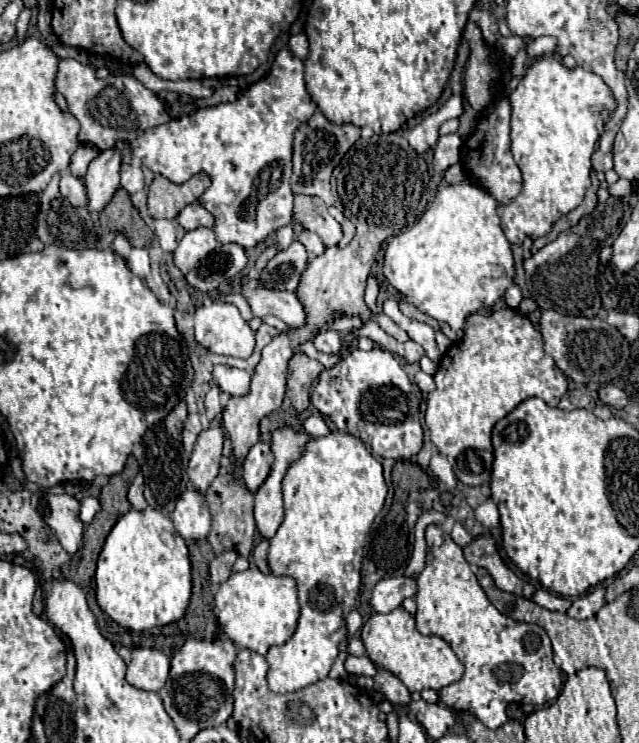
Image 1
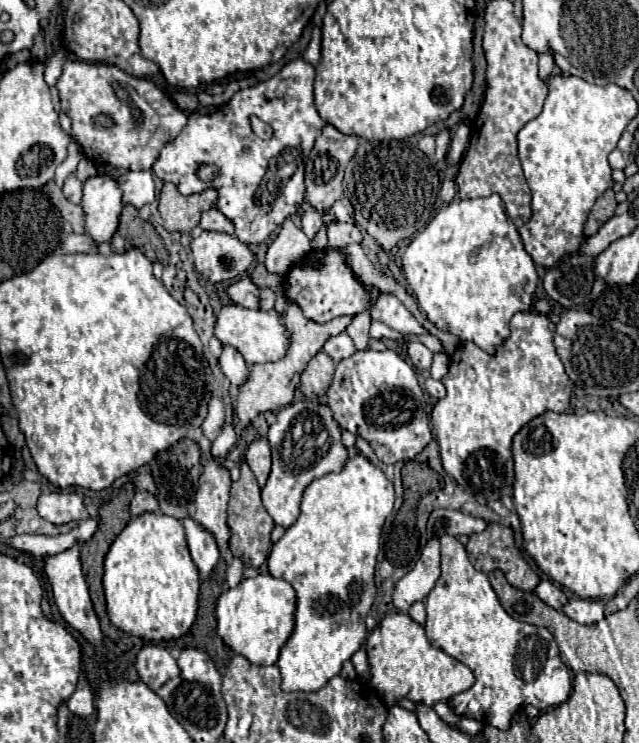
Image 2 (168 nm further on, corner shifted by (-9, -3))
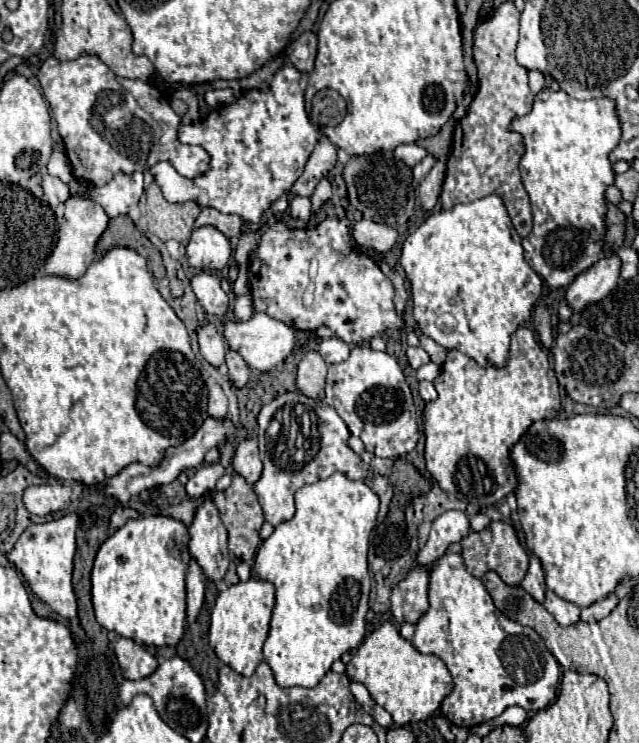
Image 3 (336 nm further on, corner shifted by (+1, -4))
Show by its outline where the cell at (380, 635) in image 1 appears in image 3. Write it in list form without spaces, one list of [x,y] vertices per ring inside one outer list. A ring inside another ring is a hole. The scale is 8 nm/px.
[[[383,623],[361,643],[361,647],[353,653],[353,659],[347,663],[347,677],[351,681],[363,683],[367,687],[367,691],[371,693],[373,701],[377,705],[385,707],[393,715],[393,723],[399,727],[403,727],[411,721],[429,719],[435,711],[439,711],[441,699],[445,699],[445,695],[449,695],[449,691],[453,689],[453,679],[451,679],[445,663],[441,659],[437,659],[435,655],[421,655],[409,641],[405,641],[399,635],[399,631],[393,623]]]

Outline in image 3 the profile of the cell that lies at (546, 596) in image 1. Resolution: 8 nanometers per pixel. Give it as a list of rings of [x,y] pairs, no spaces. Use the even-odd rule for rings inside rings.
[[[531,555],[531,563],[529,563],[529,569],[527,569],[527,575],[525,579],[521,581],[521,587],[539,603],[543,603],[543,597],[545,597],[545,591],[547,591],[547,585],[545,585],[545,571],[541,567],[541,561]]]

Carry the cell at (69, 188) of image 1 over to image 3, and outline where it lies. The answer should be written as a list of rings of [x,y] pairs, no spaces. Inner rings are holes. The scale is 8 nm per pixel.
[[[43,173],[43,179],[41,179],[41,187],[43,187],[43,193],[45,193],[45,199],[49,205],[57,205],[57,203],[63,203],[67,201],[71,195],[69,195],[69,187],[57,179],[57,177],[51,177],[49,173]]]

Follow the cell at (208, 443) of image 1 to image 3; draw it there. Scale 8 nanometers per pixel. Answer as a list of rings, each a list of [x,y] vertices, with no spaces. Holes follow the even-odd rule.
[[[203,499],[189,527],[191,555],[211,581],[221,581],[229,567],[227,531],[211,499]]]

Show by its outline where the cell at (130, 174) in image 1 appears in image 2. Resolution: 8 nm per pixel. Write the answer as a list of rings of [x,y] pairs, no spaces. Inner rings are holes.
[[[125,172],[119,176],[119,186],[123,190],[123,202],[143,208],[155,200],[155,184],[151,172]]]

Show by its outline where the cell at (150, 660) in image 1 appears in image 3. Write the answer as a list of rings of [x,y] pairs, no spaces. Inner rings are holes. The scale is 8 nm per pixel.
[[[119,637],[115,641],[115,657],[119,661],[125,679],[137,681],[149,677],[157,669],[157,659],[131,639]]]

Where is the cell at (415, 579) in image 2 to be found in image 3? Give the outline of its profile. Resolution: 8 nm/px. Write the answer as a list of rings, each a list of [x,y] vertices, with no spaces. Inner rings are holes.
[[[445,511],[433,521],[425,549],[417,555],[417,563],[431,565],[435,559],[445,555],[451,543],[461,541],[471,533],[469,515],[463,511]]]

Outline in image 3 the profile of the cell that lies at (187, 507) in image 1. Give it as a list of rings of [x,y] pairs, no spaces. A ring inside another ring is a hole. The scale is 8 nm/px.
[[[191,561],[187,571],[187,623],[195,623],[201,607],[203,607],[203,593],[205,593],[205,573],[201,567]]]

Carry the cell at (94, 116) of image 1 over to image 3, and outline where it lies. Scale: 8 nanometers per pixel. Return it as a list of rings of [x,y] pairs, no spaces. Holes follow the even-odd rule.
[[[81,55],[73,61],[59,61],[55,57],[47,57],[37,73],[43,95],[47,97],[53,117],[57,115],[57,127],[63,137],[65,155],[71,161],[73,175],[77,179],[89,181],[95,187],[103,187],[117,173],[131,175],[135,171],[151,169],[159,161],[171,161],[181,175],[201,175],[209,165],[209,155],[201,147],[189,147],[177,143],[177,129],[181,117],[175,115],[167,97],[159,93],[145,81],[139,79],[123,79],[117,77],[97,55]]]

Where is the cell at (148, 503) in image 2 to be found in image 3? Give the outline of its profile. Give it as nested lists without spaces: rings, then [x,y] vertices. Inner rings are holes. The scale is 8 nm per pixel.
[[[117,507],[113,513],[111,513],[111,519],[109,519],[109,529],[111,531],[117,531],[119,527],[123,527],[129,519],[137,519],[139,513],[135,509],[123,509],[123,507]]]

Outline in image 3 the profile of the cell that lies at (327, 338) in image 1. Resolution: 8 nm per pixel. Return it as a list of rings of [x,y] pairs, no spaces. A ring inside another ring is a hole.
[[[335,335],[329,337],[329,339],[321,339],[317,351],[325,359],[325,363],[329,363],[329,365],[331,363],[341,363],[349,357],[349,345]]]

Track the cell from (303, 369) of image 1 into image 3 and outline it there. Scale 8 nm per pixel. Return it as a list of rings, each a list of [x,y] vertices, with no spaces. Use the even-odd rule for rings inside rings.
[[[305,351],[297,365],[297,389],[311,399],[323,399],[325,375],[327,363],[321,355],[317,351]]]

